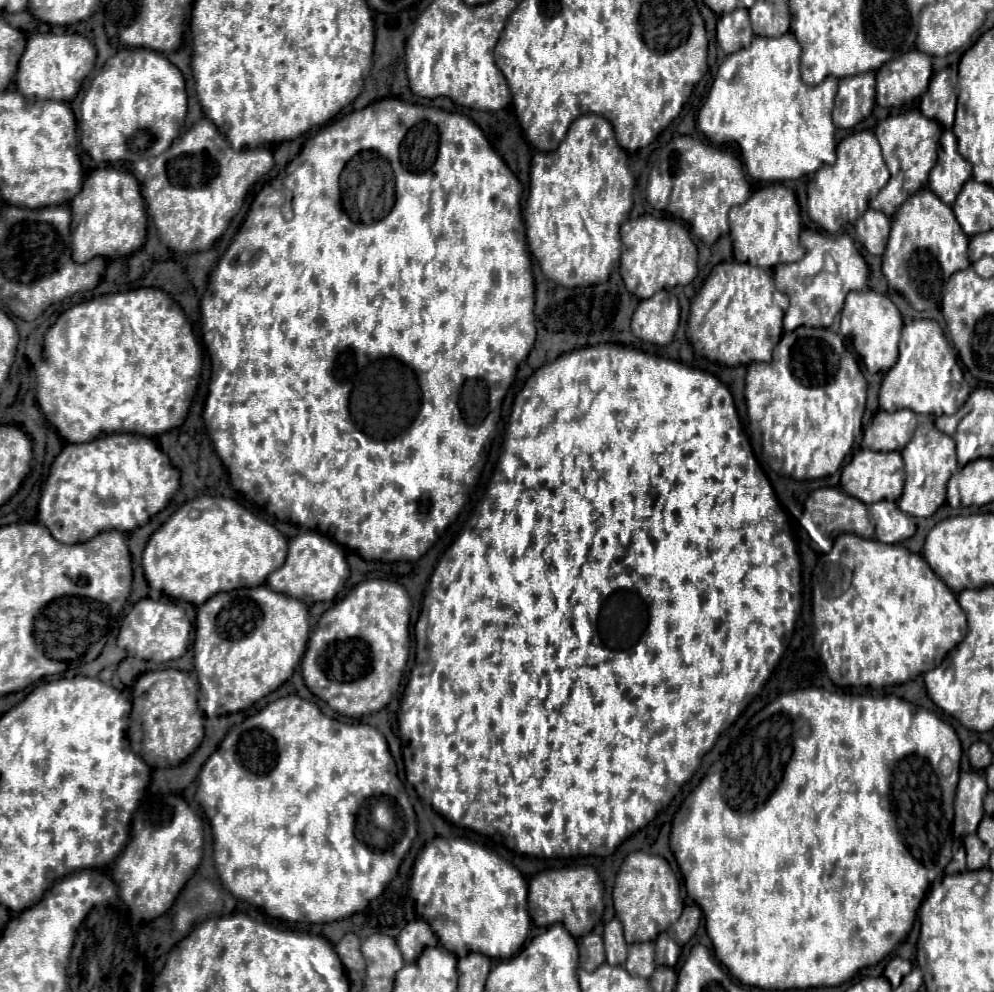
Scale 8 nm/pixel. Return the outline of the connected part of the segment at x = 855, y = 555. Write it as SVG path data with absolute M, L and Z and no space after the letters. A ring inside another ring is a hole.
M855 534L837 536L832 550L819 557L812 575L812 608L814 633L817 633L814 643L822 644L819 657L839 687L877 689L915 679L935 669L967 635L965 613L955 593L931 571L921 555L911 553L903 545L885 545L877 539L863 539ZM845 568L850 572L843 574Z

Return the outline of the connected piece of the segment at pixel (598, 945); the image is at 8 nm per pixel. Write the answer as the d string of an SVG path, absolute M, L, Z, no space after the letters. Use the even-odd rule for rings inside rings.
M589 933L579 939L579 965L585 971L595 971L595 967L605 963L603 939L595 933Z

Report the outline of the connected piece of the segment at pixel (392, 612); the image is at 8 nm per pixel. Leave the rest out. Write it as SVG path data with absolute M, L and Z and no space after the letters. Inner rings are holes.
M373 579L353 587L343 601L321 615L311 633L301 661L305 685L345 717L361 717L387 707L401 685L409 657L409 609L411 599L395 581Z

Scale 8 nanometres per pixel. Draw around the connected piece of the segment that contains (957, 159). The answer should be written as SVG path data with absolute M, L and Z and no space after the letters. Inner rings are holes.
M943 131L939 141L937 165L929 173L929 189L947 205L951 205L961 187L971 179L971 163L957 151L957 139L951 131Z

